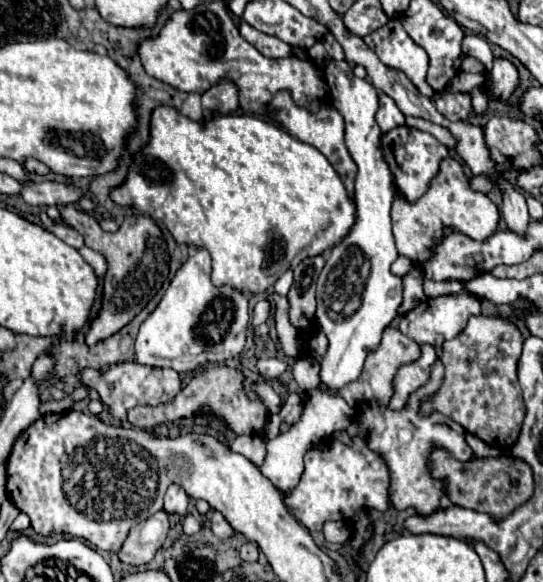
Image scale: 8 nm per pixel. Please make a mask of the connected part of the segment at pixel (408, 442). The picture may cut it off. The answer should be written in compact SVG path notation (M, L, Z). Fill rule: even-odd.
M436 360L432 364L428 382L408 396L408 402L402 410L390 410L388 406L382 406L376 400L366 400L366 402L360 402L360 406L356 408L356 418L354 418L354 422L358 424L358 434L368 442L370 450L374 450L388 466L392 506L396 510L414 508L420 516L434 514L440 508L438 500L444 494L444 484L436 484L436 480L428 476L428 452L432 450L432 446L446 448L454 458L462 462L472 458L472 448L464 440L466 430L458 422L438 412L428 418L418 416L420 400L436 392L442 376L444 376L444 366L440 360Z

